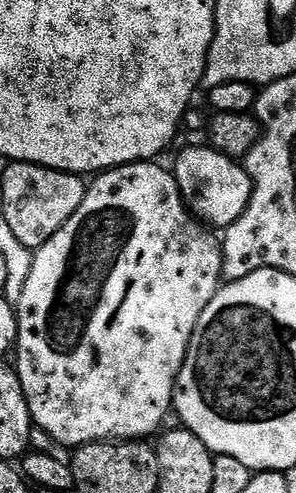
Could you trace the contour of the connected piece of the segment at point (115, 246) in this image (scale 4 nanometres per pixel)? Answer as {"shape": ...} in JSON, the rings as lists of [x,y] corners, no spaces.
{"shape":[[[154,160],[131,162],[129,166],[115,166],[114,169],[99,173],[89,183],[84,200],[76,212],[44,244],[33,251],[34,262],[28,272],[28,280],[22,289],[22,295],[16,299],[18,316],[18,341],[16,343],[16,373],[22,385],[22,394],[30,409],[33,425],[54,440],[59,447],[77,448],[87,446],[89,442],[109,442],[111,440],[146,440],[159,433],[164,414],[172,410],[174,382],[184,364],[192,332],[200,312],[216,296],[222,277],[222,250],[217,237],[195,218],[186,208],[182,194],[173,173]]]}

